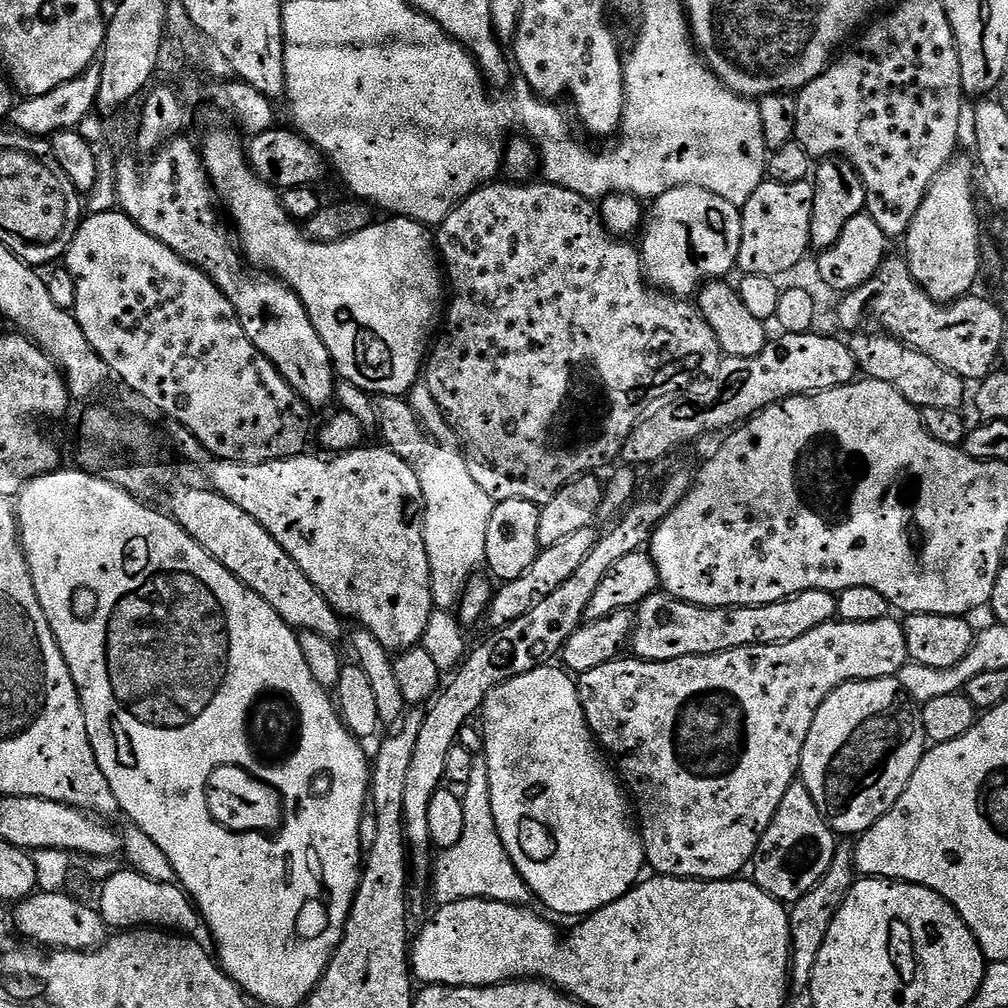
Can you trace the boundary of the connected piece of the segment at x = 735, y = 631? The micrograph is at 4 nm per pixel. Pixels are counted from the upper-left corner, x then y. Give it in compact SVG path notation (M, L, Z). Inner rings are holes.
M806 590L778 602L729 608L707 608L657 594L647 596L635 609L630 649L635 659L655 664L687 656L713 656L755 644L794 642L794 638L802 638L802 634L836 619L836 596L826 590Z

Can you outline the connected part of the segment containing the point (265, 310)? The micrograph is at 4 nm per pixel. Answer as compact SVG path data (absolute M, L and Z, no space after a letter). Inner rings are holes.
M177 138L164 145L159 152L151 157L145 172L139 172L136 164L132 160L121 159L116 166L116 185L118 186L117 205L119 211L127 214L132 221L150 238L158 238L174 254L178 254L188 264L194 264L213 280L226 294L226 298L234 306L238 318L242 322L242 330L246 330L246 338L256 347L257 352L271 362L286 378L286 382L299 396L308 403L309 408L319 410L324 408L334 400L337 381L334 377L334 356L330 351L329 345L314 330L310 322L310 314L304 309L304 303L301 302L296 293L279 278L273 278L268 274L256 274L260 276L251 276L247 272L246 261L234 239L233 233L224 229L224 224L220 221L220 216L216 213L216 204L218 208L218 197L216 190L212 186L212 180L208 176L208 171L204 169L204 157L201 149L192 140Z

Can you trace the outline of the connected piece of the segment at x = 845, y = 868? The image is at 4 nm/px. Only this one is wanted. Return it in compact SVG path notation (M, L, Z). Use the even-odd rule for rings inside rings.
M837 843L836 853L830 862L830 870L822 874L818 886L814 886L810 894L803 896L797 904L791 905L788 913L788 929L792 935L790 984L793 989L807 989L811 985L814 962L818 962L818 950L822 950L822 942L826 942L826 930L830 930L834 914L842 906L849 890L858 879L858 873L852 863L853 851L851 843Z

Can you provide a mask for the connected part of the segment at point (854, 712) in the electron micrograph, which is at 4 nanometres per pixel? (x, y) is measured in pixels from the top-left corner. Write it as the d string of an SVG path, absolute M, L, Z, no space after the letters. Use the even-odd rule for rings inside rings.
M899 679L854 680L838 686L818 706L806 746L802 746L798 776L832 831L856 838L902 798L925 751L924 727Z

